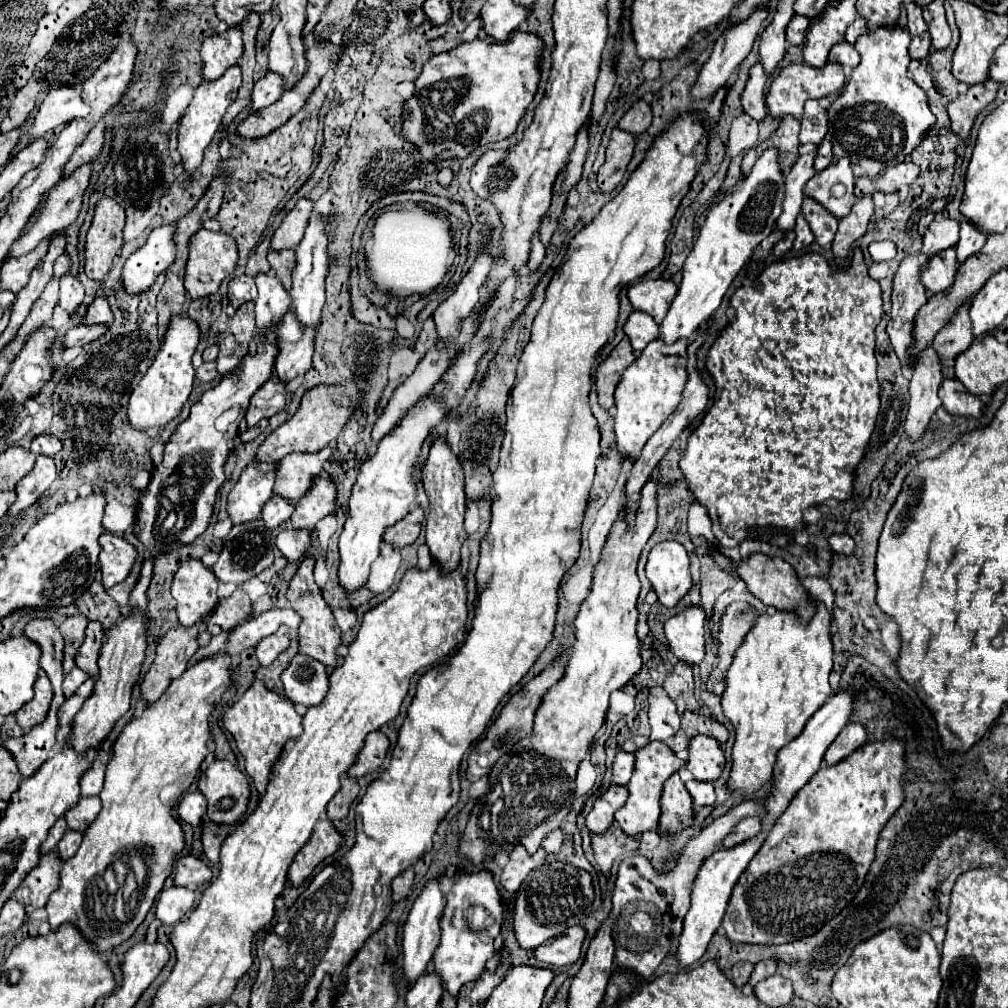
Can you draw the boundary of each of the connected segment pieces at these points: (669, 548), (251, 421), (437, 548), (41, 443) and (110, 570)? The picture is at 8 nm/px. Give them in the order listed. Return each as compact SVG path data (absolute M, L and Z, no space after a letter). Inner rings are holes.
M658 542L646 562L646 576L658 600L672 608L690 590L690 560L680 542Z
M272 374L272 378L262 386L266 388L256 390L254 396L250 398L250 406L246 410L248 426L256 426L262 418L272 418L290 404L290 392L286 390L286 382L276 378L276 374ZM272 384L274 384L274 392L272 392Z
M434 438L430 444L428 458L420 472L424 492L430 500L430 514L426 518L426 544L442 566L444 572L454 570L460 564L460 546L466 538L464 530L464 510L466 510L466 496L464 496L464 472L458 462L458 456L452 452L446 438Z
M38 434L32 438L30 442L30 450L34 454L48 454L48 456L54 456L62 450L62 444L60 440L54 436L54 434Z
M104 532L100 538L100 564L102 564L102 584L112 588L114 584L122 582L138 556L138 550L122 536Z

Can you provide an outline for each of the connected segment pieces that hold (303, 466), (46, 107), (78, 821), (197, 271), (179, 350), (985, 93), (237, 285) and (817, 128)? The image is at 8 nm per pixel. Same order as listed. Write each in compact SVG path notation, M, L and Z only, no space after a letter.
M326 446L320 452L312 454L288 454L276 464L276 482L274 482L274 494L288 498L290 502L298 502L300 494L308 490L312 484L312 478L320 474L324 464L330 460L334 448Z
M80 86L50 90L44 102L34 110L34 122L26 130L30 140L42 138L46 132L66 126L70 120L88 114L88 106L80 100Z
M80 796L76 806L72 806L72 810L68 810L64 814L64 818L68 822L68 828L84 832L94 822L94 818L98 816L100 808L102 808L102 804L100 804L98 796L88 796L88 798Z
M200 228L188 242L188 262L186 262L186 276L184 276L186 292L194 300L214 294L220 282L234 272L236 260L238 260L238 252L236 252L236 242L232 236L224 232L210 232L210 230Z
M174 316L174 320L168 326L164 344L160 352L156 354L152 366L144 374L144 378L138 382L136 388L130 392L128 400L128 424L132 430L148 430L148 428L160 428L166 426L170 420L174 420L182 406L186 404L192 384L194 384L194 368L192 368L192 354L196 350L200 338L198 326L186 318L186 316Z
M988 78L982 84L968 86L968 90L964 94L960 94L956 100L952 100L948 104L952 130L960 138L968 138L978 112L984 110L996 98L996 92L998 92L998 84Z
M236 276L230 280L230 290L228 290L228 298L234 304L234 308L238 308L240 304L248 302L248 300L256 300L256 286L254 286L254 278L252 276Z
M808 100L804 106L804 114L800 118L800 142L802 144L820 144L820 140L828 132L828 114L818 104L818 100Z

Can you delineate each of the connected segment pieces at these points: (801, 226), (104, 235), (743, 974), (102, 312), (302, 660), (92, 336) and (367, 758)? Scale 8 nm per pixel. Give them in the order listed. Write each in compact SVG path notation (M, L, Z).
M802 214L796 218L796 226L794 226L794 232L796 232L796 240L794 240L794 250L800 250L800 248L806 248L812 240L814 240L814 234L808 226L808 222L802 218Z
M102 198L96 202L94 220L86 234L86 264L84 272L92 280L102 280L112 264L112 258L122 246L124 228L124 208L112 200Z
M736 962L732 966L732 982L734 982L734 986L742 988L748 982L752 970L754 970L754 964L750 964L750 962Z
M96 298L80 318L80 324L110 324L112 322L112 310L106 302L106 298Z
M296 654L280 678L284 684L284 694L294 704L316 706L328 692L326 666L304 654Z
M74 326L64 336L64 346L84 346L88 342L94 342L100 334L106 332L106 326Z
M382 732L368 734L366 740L364 740L362 750L358 752L354 764L348 770L348 776L350 778L360 778L360 776L366 776L366 774L378 770L380 764L384 762L384 758L386 758L388 746L390 746L390 742Z

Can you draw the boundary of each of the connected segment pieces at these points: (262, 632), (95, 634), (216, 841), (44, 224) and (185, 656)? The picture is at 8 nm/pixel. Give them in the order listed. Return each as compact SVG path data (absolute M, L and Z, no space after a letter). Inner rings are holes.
M272 608L268 612L262 612L256 618L248 620L246 624L234 628L228 636L224 652L228 656L236 658L236 656L240 656L242 650L256 646L256 642L260 642L260 638L274 634L276 628L288 626L290 630L296 632L298 624L300 624L300 616L296 612L292 612L290 608Z
M88 622L86 638L84 638L84 642L82 642L82 646L78 648L78 654L76 654L76 666L90 676L98 674L96 660L98 660L98 650L100 650L100 644L102 644L102 636L104 636L102 624L100 622Z
M206 820L202 822L202 848L206 858L218 866L218 852L220 852L220 844L222 840L228 836L228 830L224 826L216 826L216 824L208 824Z
M78 166L68 178L62 176L60 182L56 182L56 184L44 194L44 208L42 208L42 212L36 216L32 228L30 228L24 236L20 236L20 238L10 246L8 256L18 258L18 256L22 256L22 254L34 250L38 242L42 242L44 238L48 238L48 234L52 234L52 232L56 232L56 230L68 228L68 226L76 220L76 216L80 214L82 196L84 196L84 190L88 188L88 182L90 182L90 166Z
M200 624L192 628L176 626L164 634L156 648L156 660L150 670L140 680L140 696L152 704L156 702L170 682L180 676L188 668L190 656L198 650L198 636Z

